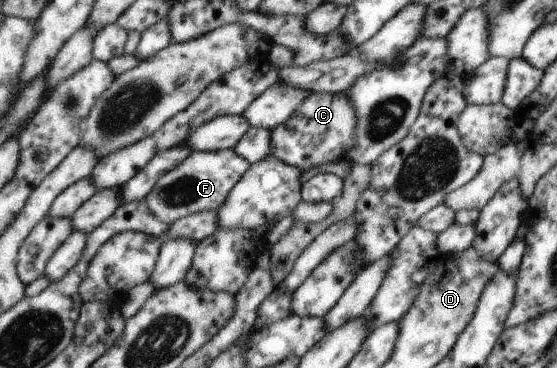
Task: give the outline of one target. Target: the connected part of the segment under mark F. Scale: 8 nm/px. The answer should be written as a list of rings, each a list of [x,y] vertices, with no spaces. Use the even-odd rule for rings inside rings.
[[[233,149],[193,151],[173,170],[165,172],[145,198],[145,206],[159,222],[170,225],[177,219],[203,210],[216,210],[251,165]]]

